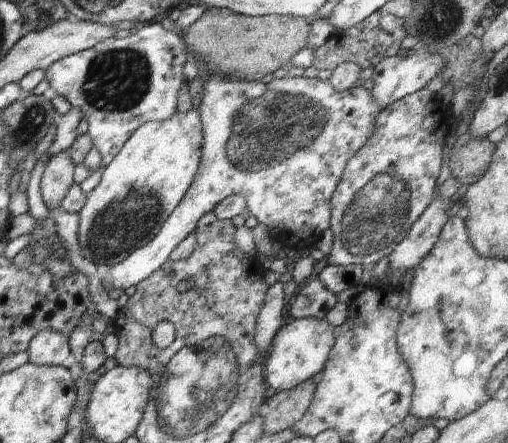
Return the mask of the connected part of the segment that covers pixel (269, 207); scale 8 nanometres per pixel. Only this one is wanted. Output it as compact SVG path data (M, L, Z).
M211 73L209 80L204 84L201 103L197 108L200 112L203 127L203 140L201 164L199 165L195 180L191 183L189 190L185 193L183 200L177 205L177 208L169 215L165 224L160 228L160 231L147 243L136 248L123 262L111 266L108 275L105 278L105 284L111 289L121 289L125 291L130 286L137 286L142 280L151 276L156 270L159 270L163 264L168 261L169 255L173 249L188 235L194 232L199 219L209 211L213 211L215 206L229 195L243 196L246 200L246 207L249 212L258 220L258 224L264 224L273 234L281 234L281 236L322 236L321 232L325 232L330 228L331 212L331 197L337 188L338 182L344 173L347 161L356 153L367 141L372 137L375 121L379 113L384 109L379 103L376 103L375 97L371 90L365 87L353 85L350 89L337 92L331 83L327 80L312 79L306 77L283 77L282 79L274 79L270 83L261 81L246 81L243 79L232 79L225 75Z

